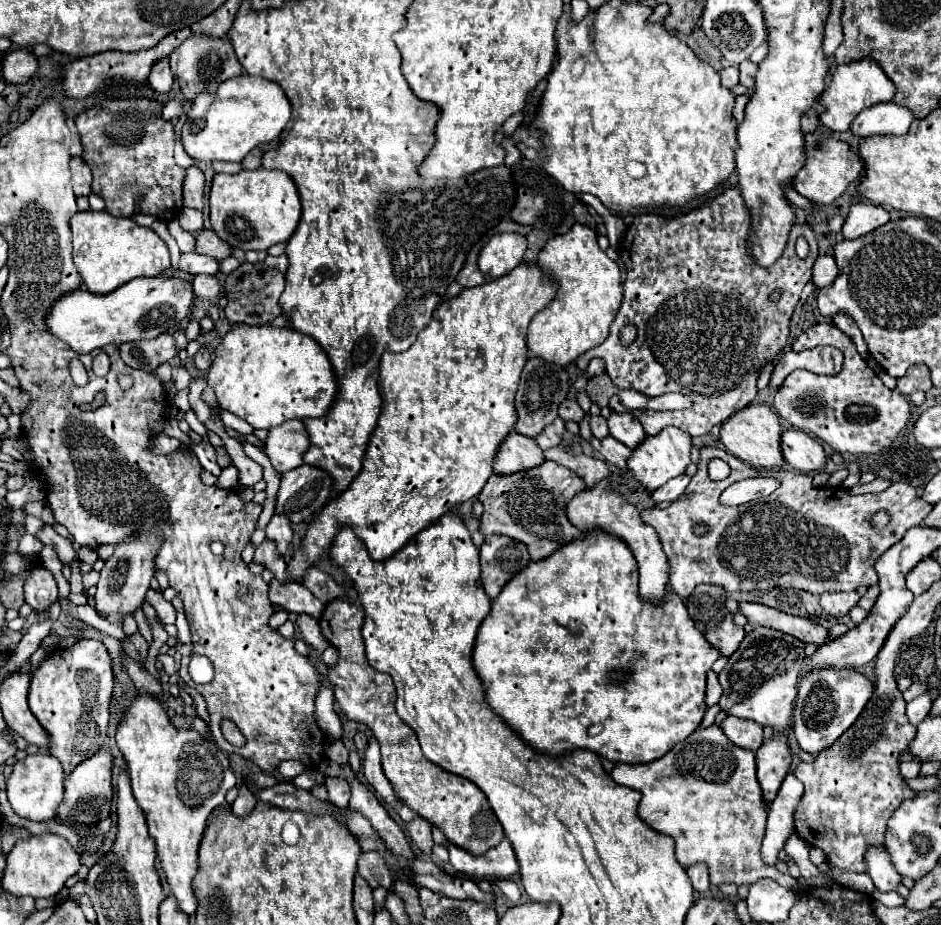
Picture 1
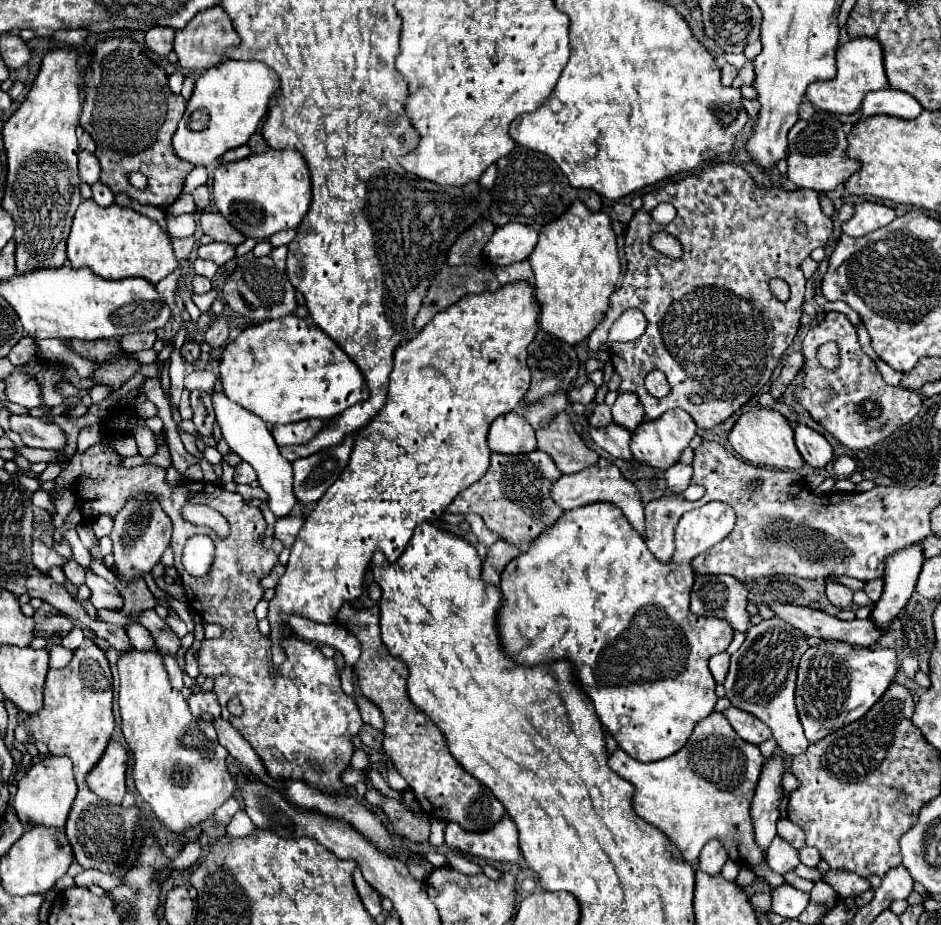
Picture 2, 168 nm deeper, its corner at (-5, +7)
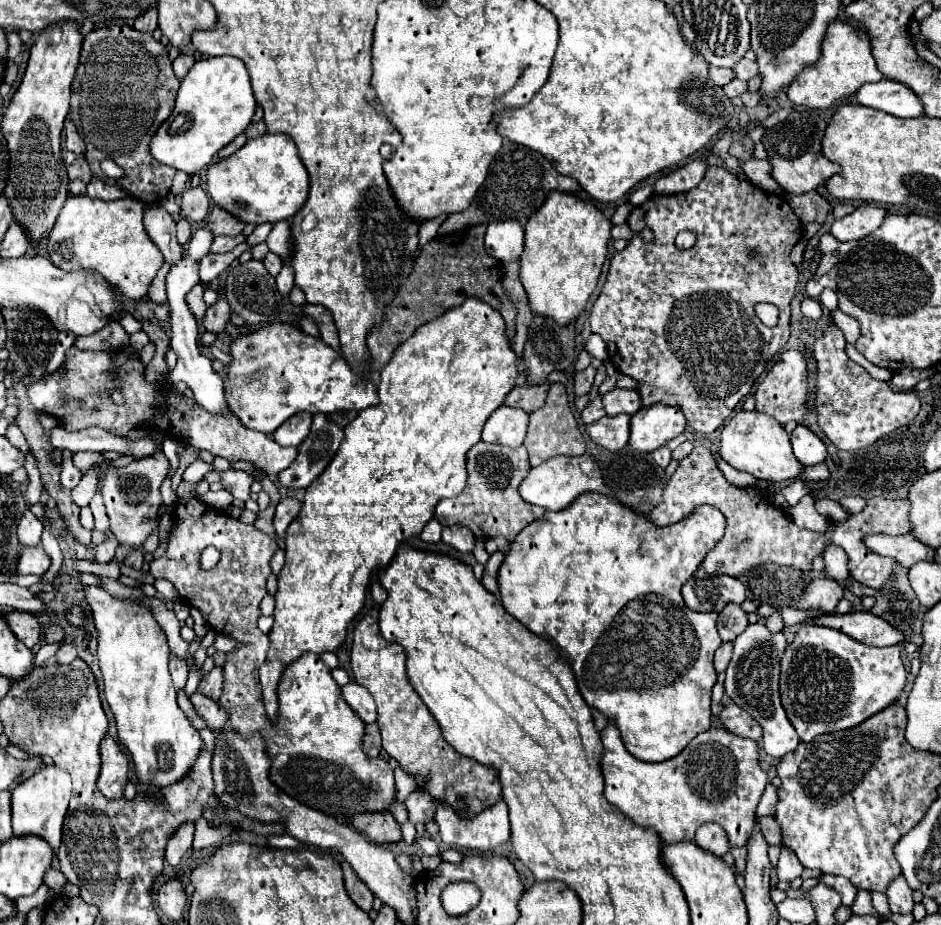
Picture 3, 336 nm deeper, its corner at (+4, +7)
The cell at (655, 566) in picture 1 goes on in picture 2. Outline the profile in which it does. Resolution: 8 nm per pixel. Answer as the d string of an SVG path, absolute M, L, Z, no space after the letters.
M599 459L597 465L591 465L587 469L583 469L581 473L571 473L571 475L561 475L549 495L553 497L553 501L563 509L563 511L569 511L569 509L575 509L575 507L583 507L583 505L589 505L589 503L595 503L595 501L609 501L613 505L617 505L627 521L633 525L633 529L637 533L645 533L645 515L643 515L643 503L639 499L639 493L637 489L619 473L619 469L609 463L607 459Z

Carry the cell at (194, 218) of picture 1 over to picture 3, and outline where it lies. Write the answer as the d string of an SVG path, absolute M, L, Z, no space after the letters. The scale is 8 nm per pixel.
M150 205L144 209L144 227L150 239L162 251L166 263L176 265L182 259L184 249L176 241L176 223L172 215L162 205Z

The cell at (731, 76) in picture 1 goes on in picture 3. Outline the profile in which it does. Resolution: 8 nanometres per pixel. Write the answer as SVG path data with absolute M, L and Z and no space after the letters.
M710 67L710 81L714 83L714 85L726 85L730 79L734 79L734 73L732 73L732 69L720 69L720 67Z

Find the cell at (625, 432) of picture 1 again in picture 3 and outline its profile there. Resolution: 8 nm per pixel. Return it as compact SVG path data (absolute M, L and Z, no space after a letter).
M612 389L602 397L606 415L614 417L620 413L634 415L642 405L640 405L640 395L634 389Z

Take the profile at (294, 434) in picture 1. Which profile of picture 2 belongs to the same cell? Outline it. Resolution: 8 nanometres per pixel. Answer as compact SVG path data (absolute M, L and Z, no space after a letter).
M313 419L313 421L297 421L293 425L275 425L273 437L277 445L303 445L311 441L321 429L325 421Z

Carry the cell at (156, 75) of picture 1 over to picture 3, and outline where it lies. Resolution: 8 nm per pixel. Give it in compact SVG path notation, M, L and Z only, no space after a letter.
M150 9L148 13L144 13L144 17L138 17L134 21L134 29L142 31L142 33L154 33L158 29L158 13L156 13L156 9Z

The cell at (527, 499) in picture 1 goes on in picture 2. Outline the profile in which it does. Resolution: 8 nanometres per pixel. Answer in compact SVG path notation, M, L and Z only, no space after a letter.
M531 451L525 455L491 453L491 465L485 477L459 493L447 507L447 513L477 513L483 517L487 529L497 533L503 541L511 541L511 545L517 545L521 551L527 551L529 543L563 513L549 497L549 489L559 475L561 471L543 451Z

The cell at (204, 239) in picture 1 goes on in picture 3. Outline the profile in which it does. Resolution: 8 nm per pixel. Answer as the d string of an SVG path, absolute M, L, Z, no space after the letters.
M212 207L210 215L204 219L204 225L212 231L214 237L218 237L218 235L236 237L244 229L244 225L240 225L240 221L236 221L230 213L224 213L220 207Z

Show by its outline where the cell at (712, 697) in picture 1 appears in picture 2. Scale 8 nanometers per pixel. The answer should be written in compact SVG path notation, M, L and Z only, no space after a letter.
M719 653L719 655L713 655L711 661L709 661L709 669L715 677L717 683L723 683L725 677L727 677L727 671L729 671L729 659L731 655L729 653Z

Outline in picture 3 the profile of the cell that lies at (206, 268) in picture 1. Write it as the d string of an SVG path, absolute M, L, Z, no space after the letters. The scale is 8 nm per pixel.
M236 235L236 237L216 237L214 243L212 243L212 247L210 247L210 251L212 253L228 253L228 251L232 251L236 245L240 245L244 241L246 241L244 235Z

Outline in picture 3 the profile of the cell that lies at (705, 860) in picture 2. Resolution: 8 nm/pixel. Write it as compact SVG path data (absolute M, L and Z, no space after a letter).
M710 823L710 825L704 825L704 827L700 827L700 829L696 831L694 843L696 843L700 849L704 849L704 851L716 855L716 857L722 857L722 855L728 853L728 849L730 849L728 837L726 837L724 829L720 829L720 825L712 825L712 823Z

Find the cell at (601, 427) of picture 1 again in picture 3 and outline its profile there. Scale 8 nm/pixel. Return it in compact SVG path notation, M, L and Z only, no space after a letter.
M596 397L594 401L590 401L590 403L586 405L586 409L584 409L580 415L582 415L582 421L584 421L586 425L588 425L588 423L596 423L598 419L602 419L602 417L606 415L604 405L602 405L602 399Z

